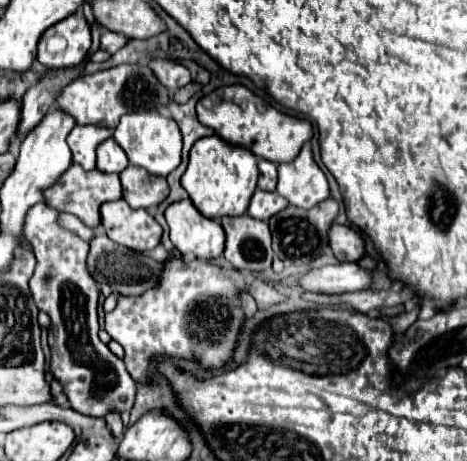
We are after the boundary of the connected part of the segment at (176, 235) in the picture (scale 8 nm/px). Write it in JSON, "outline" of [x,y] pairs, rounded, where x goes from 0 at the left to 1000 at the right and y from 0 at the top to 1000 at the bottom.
{"outline":[[[407,434],[373,438],[355,451],[364,521],[390,555],[458,564],[480,547],[480,499],[467,477],[433,469]]]}

